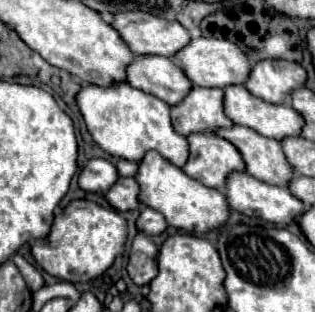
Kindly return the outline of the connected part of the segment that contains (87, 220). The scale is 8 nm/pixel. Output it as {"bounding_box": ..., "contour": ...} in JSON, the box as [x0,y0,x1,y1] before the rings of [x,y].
{"bounding_box":[31,200,127,282],"contour":[[[73,200],[55,216],[49,236],[31,242],[31,254],[51,276],[67,282],[89,282],[101,276],[123,252],[127,242],[127,220],[113,208],[103,208],[91,200]]]}

